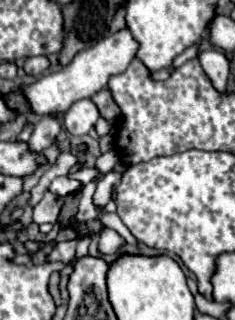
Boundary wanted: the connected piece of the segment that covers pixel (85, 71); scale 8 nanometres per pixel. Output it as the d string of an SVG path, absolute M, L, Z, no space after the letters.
M124 27L112 35L108 35L106 39L100 39L94 47L80 51L66 67L62 67L56 73L50 73L42 79L38 79L36 83L24 87L24 95L30 101L32 111L40 113L40 115L48 115L48 113L66 113L66 109L78 101L78 99L86 99L92 97L96 91L104 89L108 83L108 77L124 73L126 67L130 65L130 61L136 57L138 53L138 41L134 39L134 35Z

